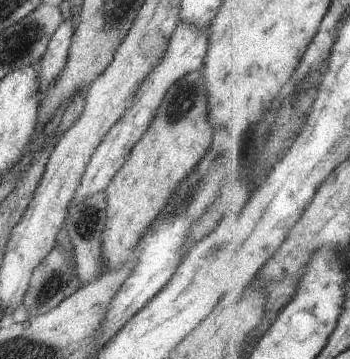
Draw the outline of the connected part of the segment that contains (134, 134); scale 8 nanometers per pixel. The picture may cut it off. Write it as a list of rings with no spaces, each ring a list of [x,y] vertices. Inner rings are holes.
[[[185,21],[179,23],[169,40],[168,48],[158,66],[154,68],[142,84],[138,87],[133,100],[129,103],[122,118],[106,133],[103,141],[96,147],[94,154],[89,158],[82,180],[78,185],[75,197],[69,205],[69,215],[75,204],[88,195],[104,191],[110,184],[114,175],[124,166],[126,157],[130,154],[134,145],[144,136],[150,123],[156,116],[158,107],[162,104],[166,92],[187,74],[198,71],[206,62],[208,33],[202,33],[192,25],[186,25]]]

